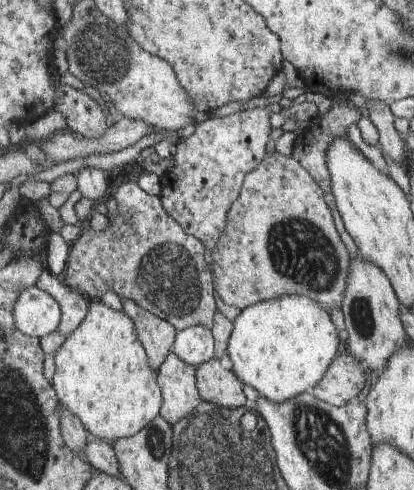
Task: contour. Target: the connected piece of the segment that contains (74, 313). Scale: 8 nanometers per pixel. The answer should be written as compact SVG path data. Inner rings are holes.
M49 269L41 274L38 286L55 296L62 307L62 322L60 331L69 337L87 317L90 302L80 291L68 286L66 282L58 278Z

